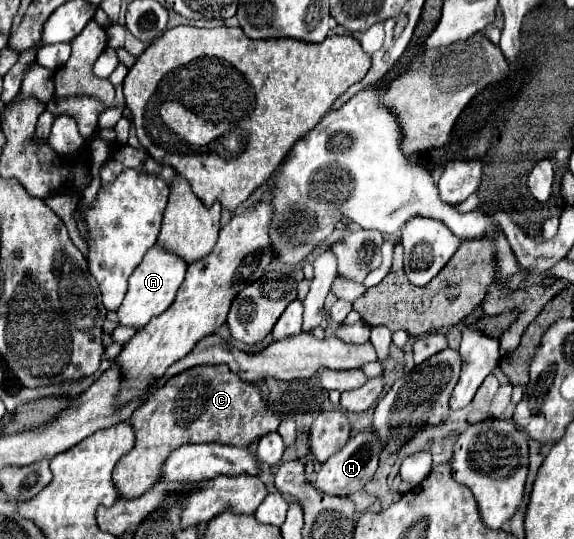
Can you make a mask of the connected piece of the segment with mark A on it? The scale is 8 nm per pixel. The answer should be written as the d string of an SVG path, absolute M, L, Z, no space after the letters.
M158 242L146 252L144 260L140 262L140 266L132 272L130 276L130 286L126 292L126 298L122 302L122 306L118 308L118 316L120 316L120 324L122 326L136 326L142 328L150 322L150 318L160 316L176 298L176 292L184 280L186 274L186 260L180 258L176 252L166 250L164 246L160 246Z

